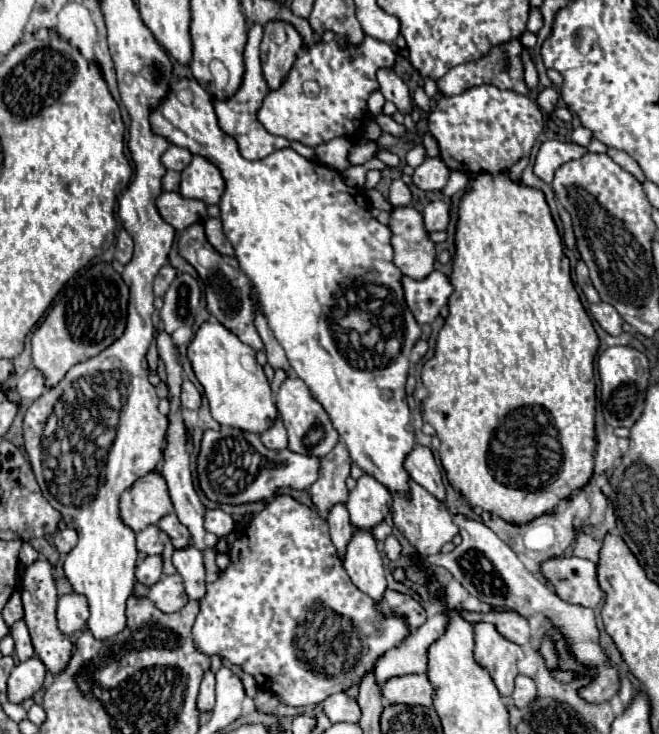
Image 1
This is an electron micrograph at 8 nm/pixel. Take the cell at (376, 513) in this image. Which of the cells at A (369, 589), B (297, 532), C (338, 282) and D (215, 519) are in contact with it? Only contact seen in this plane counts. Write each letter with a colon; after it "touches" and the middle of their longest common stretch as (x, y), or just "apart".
A: touches (363, 529)
B: apart
C: touches (379, 482)
D: apart

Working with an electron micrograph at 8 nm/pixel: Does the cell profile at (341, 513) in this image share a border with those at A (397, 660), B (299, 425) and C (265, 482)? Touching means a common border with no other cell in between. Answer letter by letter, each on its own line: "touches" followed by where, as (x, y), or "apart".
A: apart
B: apart
C: apart

